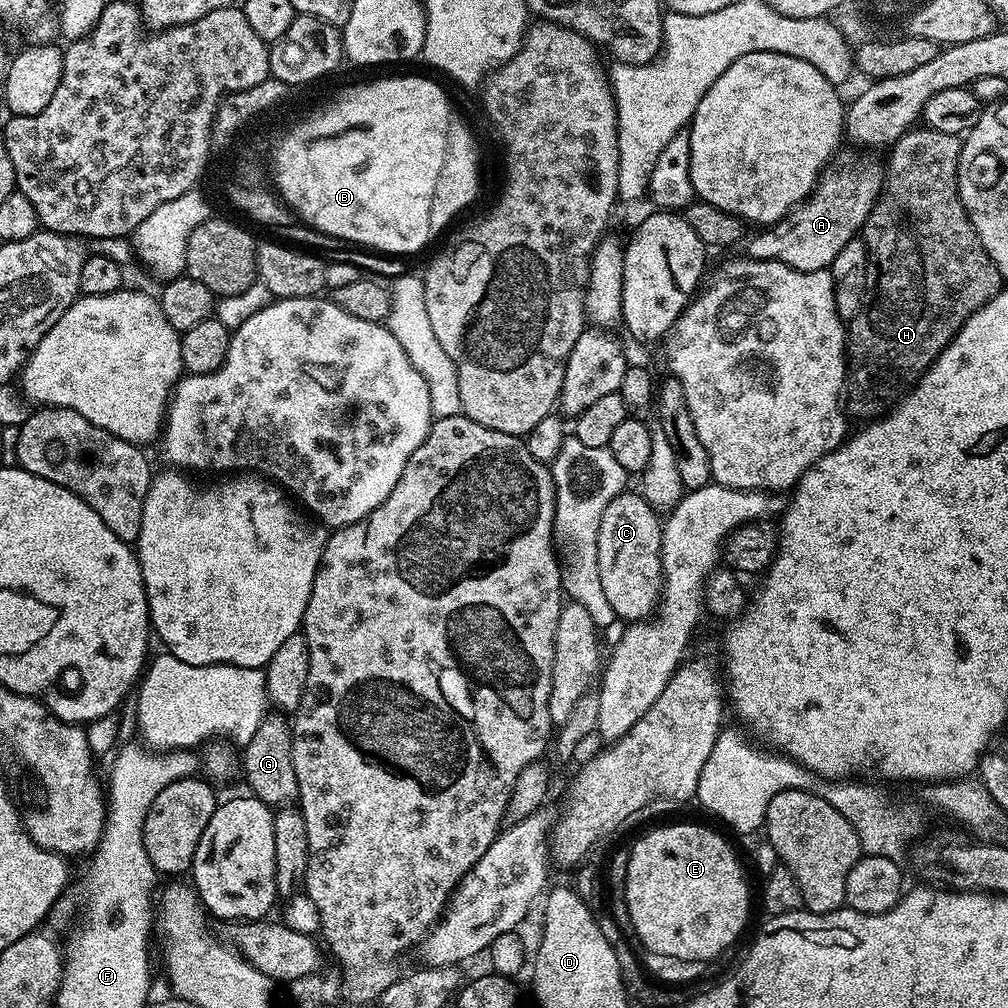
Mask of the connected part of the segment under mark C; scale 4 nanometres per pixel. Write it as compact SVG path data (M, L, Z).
M625 490L606 506L597 538L597 566L607 601L624 622L649 619L664 590L661 566L662 520L653 506L637 491Z

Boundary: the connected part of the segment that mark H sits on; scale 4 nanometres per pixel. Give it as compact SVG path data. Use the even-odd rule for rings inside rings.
M913 126L891 145L887 153L888 164L883 173L883 191L876 200L873 209L865 220L862 229L862 239L868 248L868 277L864 287L864 307L854 317L846 328L846 412L849 417L857 416L860 422L871 422L887 416L898 401L911 389L913 383L924 375L924 372L942 354L950 341L958 334L962 325L972 317L979 308L986 306L999 294L1002 287L1002 277L998 266L990 262L990 254L982 246L966 210L962 206L962 198L958 194L958 162L960 161L960 136L954 134L942 134L938 130L927 126Z

